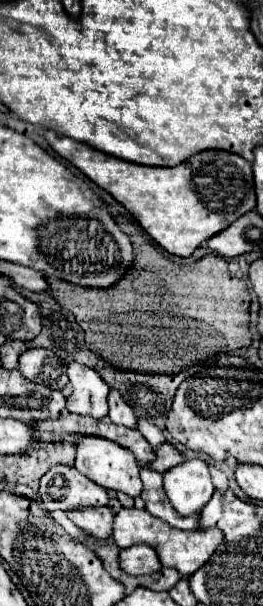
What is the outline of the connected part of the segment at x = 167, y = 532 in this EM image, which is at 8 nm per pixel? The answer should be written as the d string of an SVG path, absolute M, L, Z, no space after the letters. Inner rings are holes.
M120 508L120 512L114 516L114 532L112 532L112 538L122 548L130 548L134 544L150 544L150 546L156 548L156 552L160 556L160 562L164 566L176 568L182 576L190 576L222 544L224 532L220 532L216 528L208 528L208 530L178 530L178 528L170 528L170 524L166 524L164 520L148 514L146 510Z

